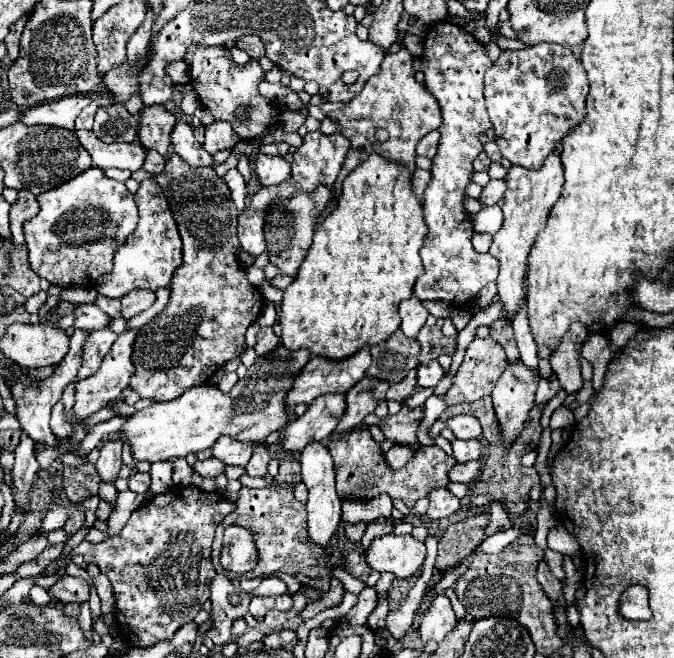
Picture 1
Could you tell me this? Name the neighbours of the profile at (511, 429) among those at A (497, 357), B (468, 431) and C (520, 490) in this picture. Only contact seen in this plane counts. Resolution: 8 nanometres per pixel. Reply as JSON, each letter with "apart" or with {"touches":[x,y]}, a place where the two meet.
{"A":{"touches":[498,378]},"B":"apart","C":{"touches":[500,426]}}

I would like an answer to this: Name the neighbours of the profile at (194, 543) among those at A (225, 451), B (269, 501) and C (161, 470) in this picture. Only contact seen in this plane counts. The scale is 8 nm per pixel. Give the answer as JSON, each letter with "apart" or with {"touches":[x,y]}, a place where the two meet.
{"A":"apart","B":{"touches":[213,539]},"C":{"touches":[164,492]}}

